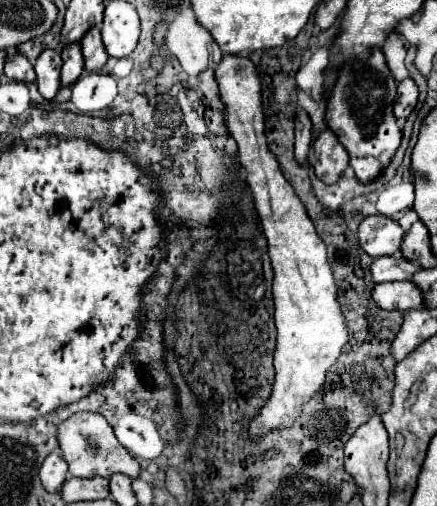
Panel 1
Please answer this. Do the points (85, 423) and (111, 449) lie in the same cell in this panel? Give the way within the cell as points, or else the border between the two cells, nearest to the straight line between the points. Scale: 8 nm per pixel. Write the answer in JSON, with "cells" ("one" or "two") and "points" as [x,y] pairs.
{"cells":"one","points":[[99,432]]}

